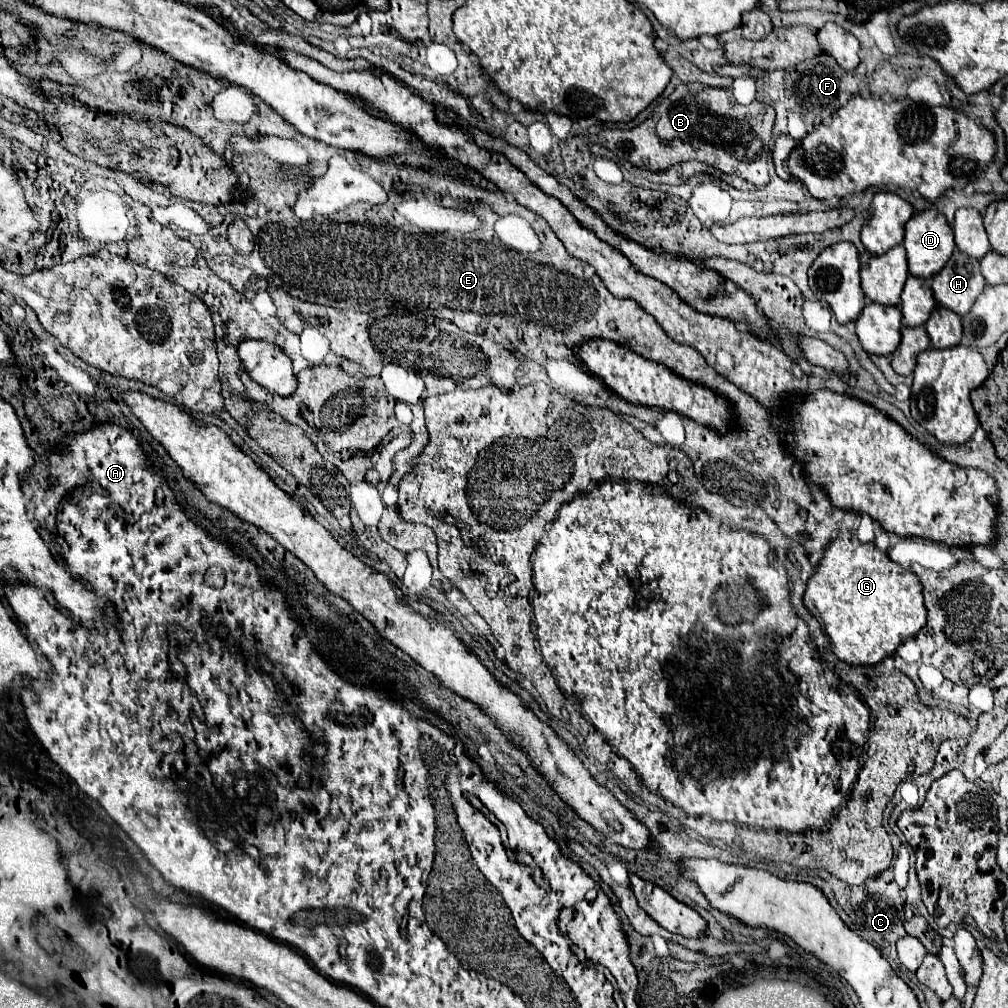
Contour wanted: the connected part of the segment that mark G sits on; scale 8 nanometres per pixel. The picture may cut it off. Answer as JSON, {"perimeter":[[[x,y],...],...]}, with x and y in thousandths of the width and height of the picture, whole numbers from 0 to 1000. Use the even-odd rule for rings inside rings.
{"perimeter":[[[834,525],[830,535],[822,539],[816,555],[809,563],[807,572],[801,576],[799,602],[816,620],[824,634],[826,648],[846,660],[868,660],[888,648],[888,644],[900,634],[908,632],[920,618],[920,606],[916,600],[914,578],[908,568],[886,559],[880,549],[874,549],[866,539],[854,539],[848,529]]]}

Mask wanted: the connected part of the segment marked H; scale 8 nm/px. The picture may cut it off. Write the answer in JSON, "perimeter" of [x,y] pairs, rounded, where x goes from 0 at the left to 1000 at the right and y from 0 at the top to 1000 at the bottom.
{"perimeter":[[[947,247],[939,263],[926,275],[924,287],[930,301],[945,307],[953,314],[959,313],[971,291],[975,291],[977,287],[971,259]]]}

